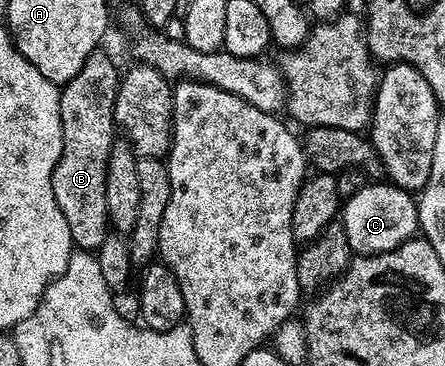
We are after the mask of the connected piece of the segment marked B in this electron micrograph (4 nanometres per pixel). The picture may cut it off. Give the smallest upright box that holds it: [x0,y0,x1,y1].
[53,49,121,253]

